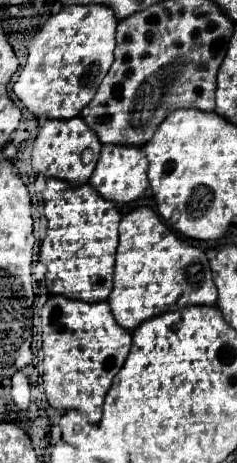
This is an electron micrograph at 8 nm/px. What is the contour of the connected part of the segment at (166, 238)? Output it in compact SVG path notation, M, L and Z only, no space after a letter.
M150 207L130 211L120 221L120 243L116 251L114 289L108 305L122 329L134 331L144 321L166 311L186 309L190 305L214 305L216 289L202 249L180 239L170 231L160 215Z

